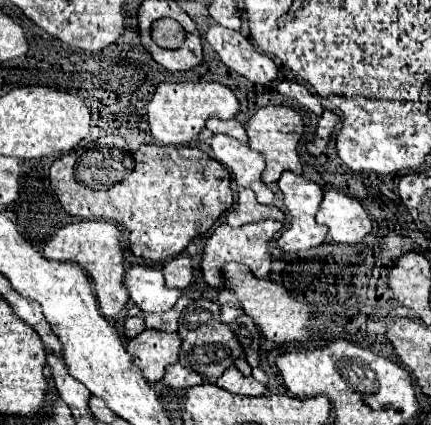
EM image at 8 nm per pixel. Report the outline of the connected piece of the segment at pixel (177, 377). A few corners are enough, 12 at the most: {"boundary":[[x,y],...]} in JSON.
{"boundary":[[181,363],[167,369],[163,383],[189,389],[205,381]]}

